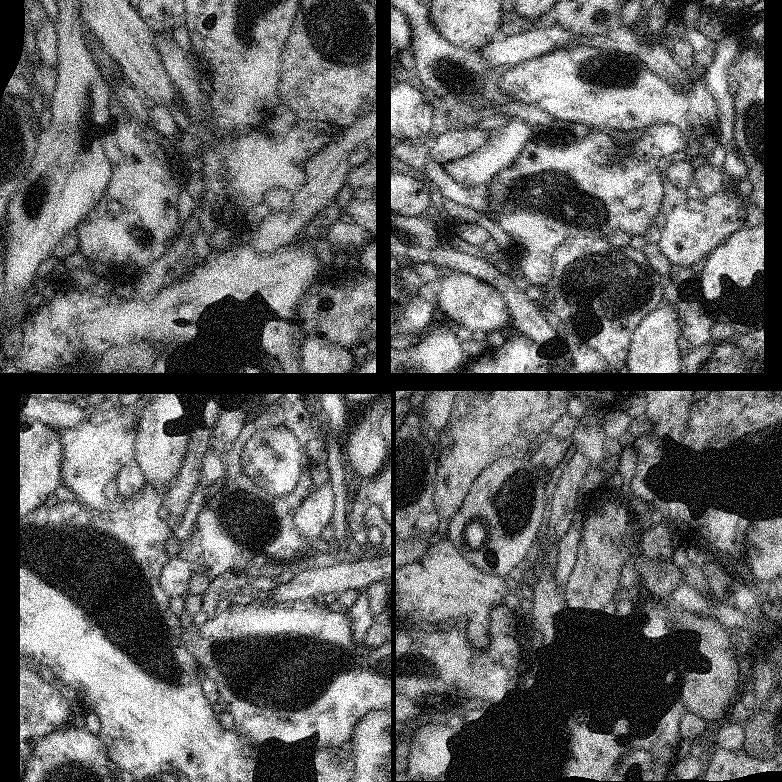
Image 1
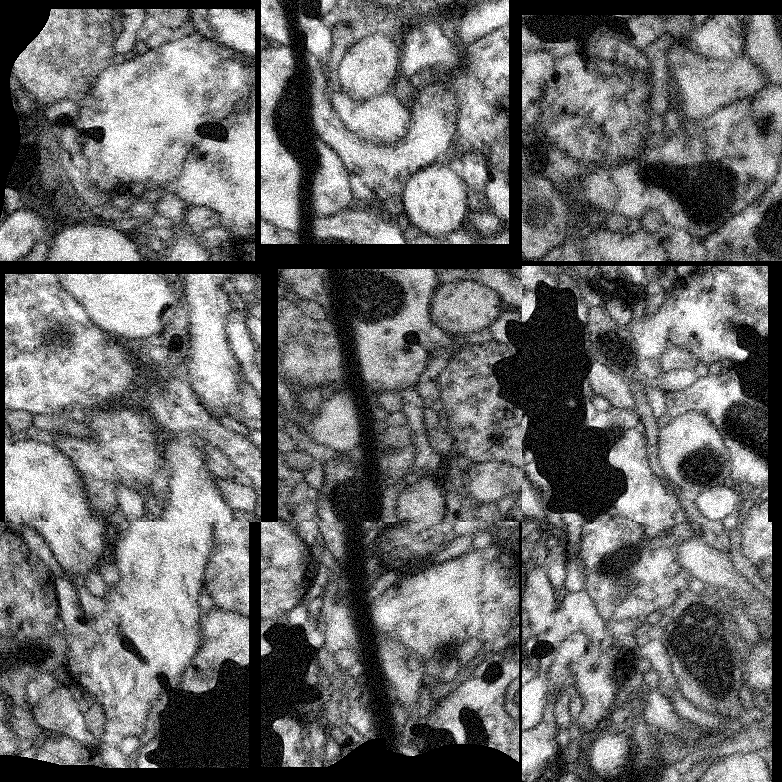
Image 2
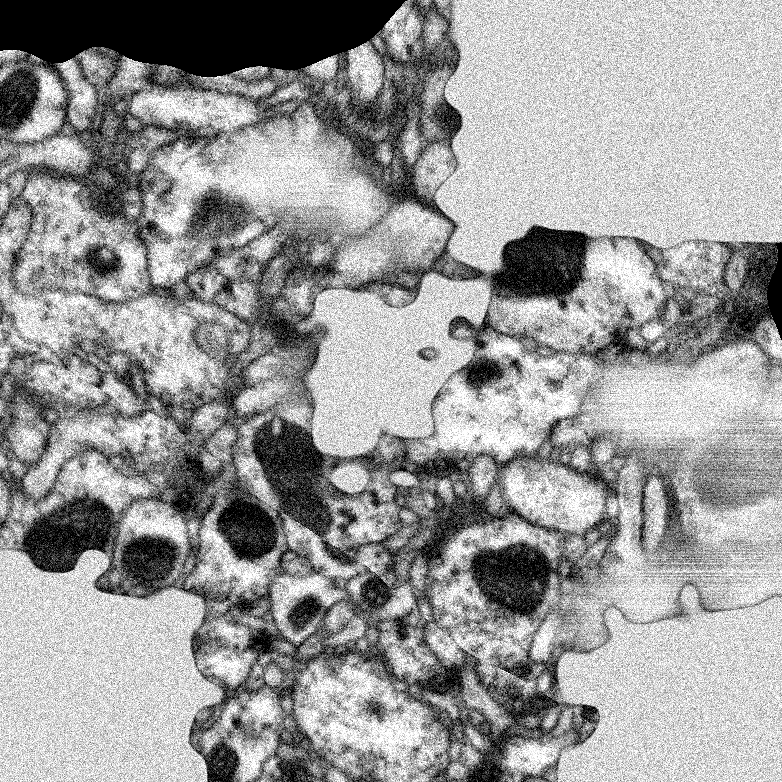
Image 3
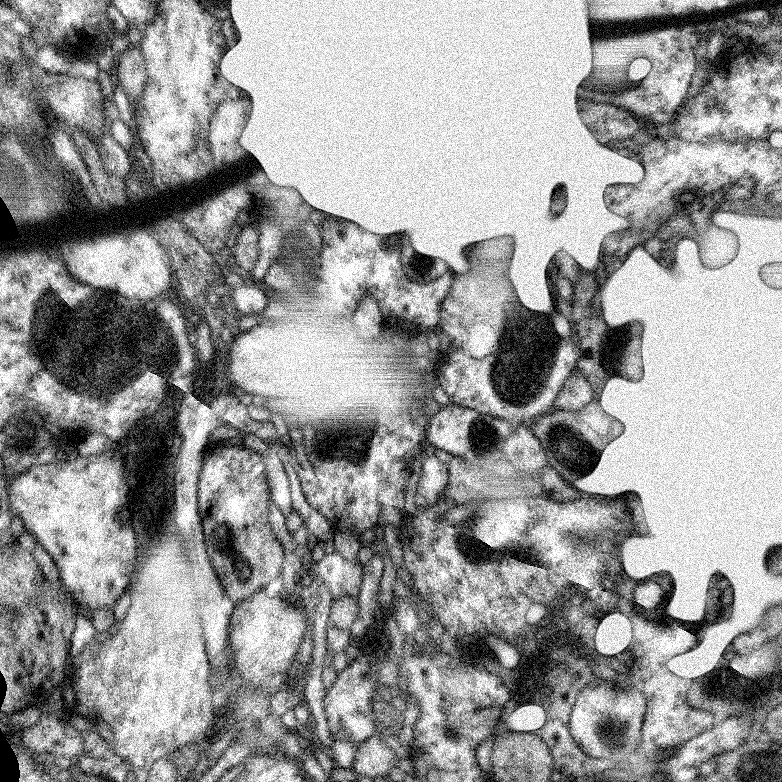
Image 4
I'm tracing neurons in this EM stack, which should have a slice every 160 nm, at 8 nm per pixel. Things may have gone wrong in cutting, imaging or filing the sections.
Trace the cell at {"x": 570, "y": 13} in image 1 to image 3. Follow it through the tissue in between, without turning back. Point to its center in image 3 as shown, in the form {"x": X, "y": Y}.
{"x": 570, "y": 273}

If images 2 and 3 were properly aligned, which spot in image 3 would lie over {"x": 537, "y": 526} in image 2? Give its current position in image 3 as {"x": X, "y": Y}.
{"x": 297, "y": 637}

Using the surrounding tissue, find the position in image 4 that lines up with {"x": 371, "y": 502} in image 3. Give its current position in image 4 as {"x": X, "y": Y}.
{"x": 462, "y": 361}

